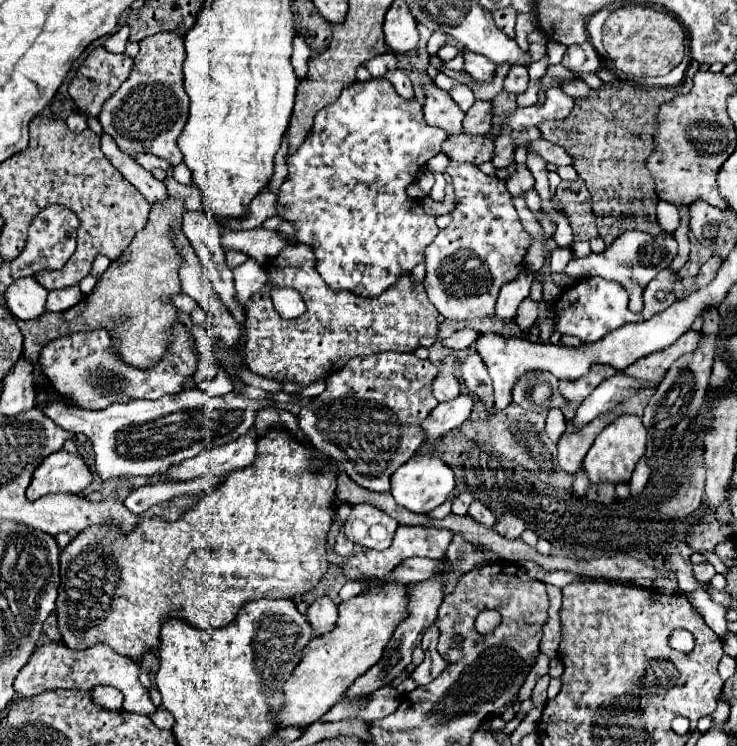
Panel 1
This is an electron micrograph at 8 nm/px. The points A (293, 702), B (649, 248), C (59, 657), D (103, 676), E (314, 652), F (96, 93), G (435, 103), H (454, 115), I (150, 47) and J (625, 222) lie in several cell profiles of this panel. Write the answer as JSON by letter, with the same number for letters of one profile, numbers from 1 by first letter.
{"A":1,"B":2,"C":3,"D":3,"E":1,"F":4,"G":5,"H":5,"I":6,"J":7}

